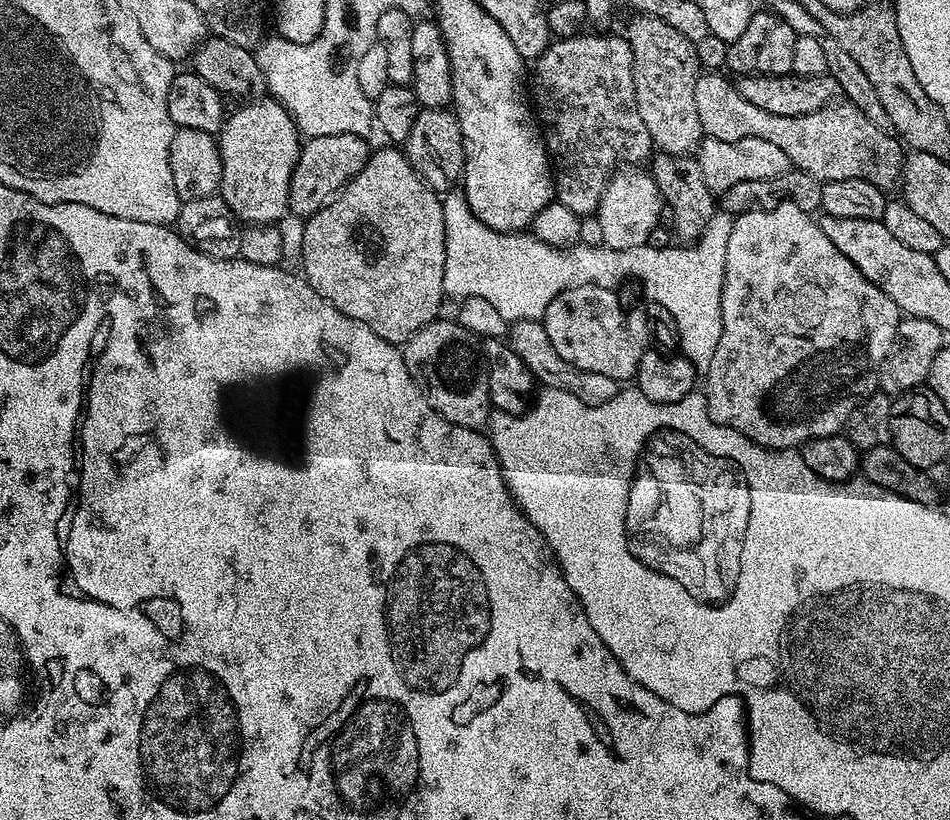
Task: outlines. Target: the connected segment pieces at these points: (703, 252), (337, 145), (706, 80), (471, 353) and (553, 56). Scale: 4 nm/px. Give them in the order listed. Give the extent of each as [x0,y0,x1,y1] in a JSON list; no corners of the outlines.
[[442,190,734,373],[288,134,370,218],[694,74,906,190],[403,318,490,429],[530,34,654,218]]

